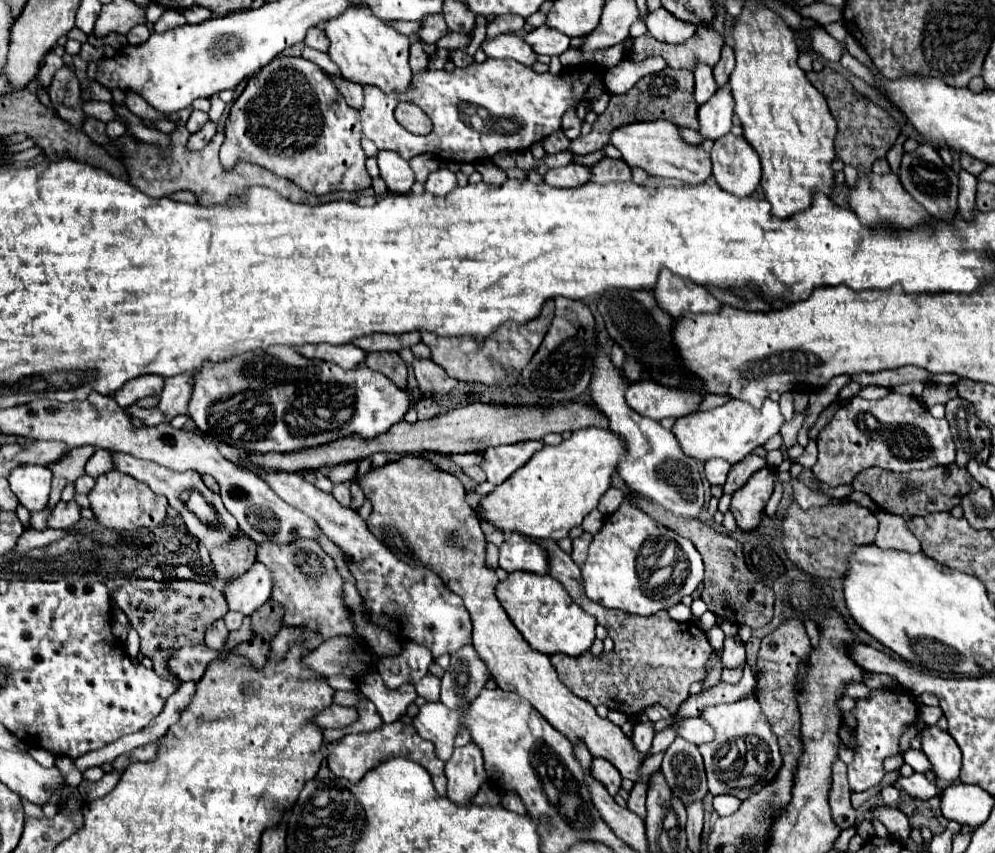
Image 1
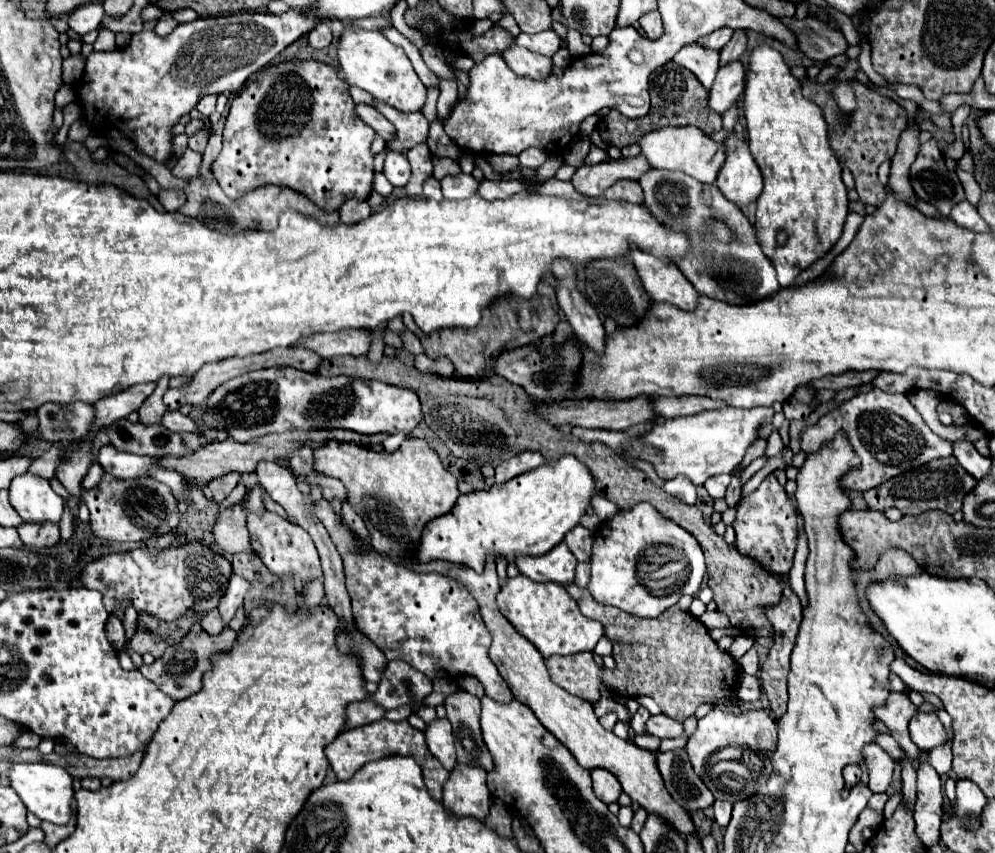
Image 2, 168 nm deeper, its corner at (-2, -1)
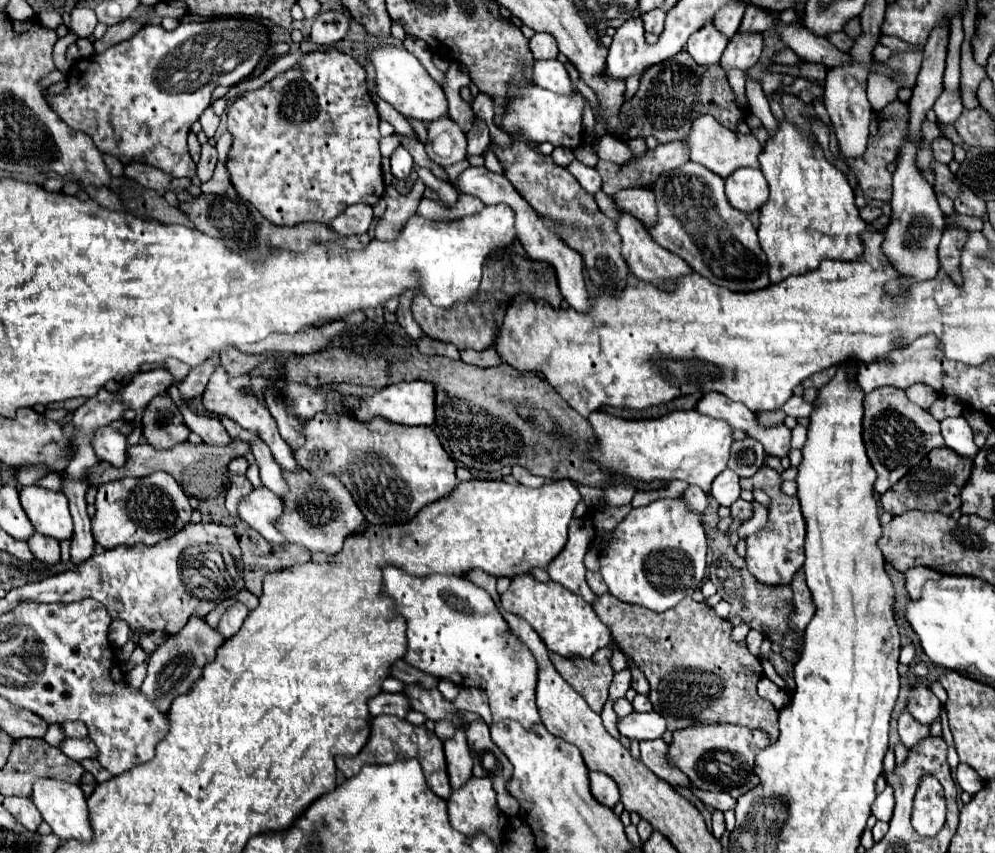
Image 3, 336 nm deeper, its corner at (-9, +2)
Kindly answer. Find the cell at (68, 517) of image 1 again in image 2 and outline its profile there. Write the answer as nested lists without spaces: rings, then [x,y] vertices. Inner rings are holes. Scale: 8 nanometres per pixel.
[[[23,522],[17,528],[21,540],[29,548],[43,548],[43,546],[53,546],[59,542],[59,524],[55,522],[43,522],[43,524],[31,524]]]

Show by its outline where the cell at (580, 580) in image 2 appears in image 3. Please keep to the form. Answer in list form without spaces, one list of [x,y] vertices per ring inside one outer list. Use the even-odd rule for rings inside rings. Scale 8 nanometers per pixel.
[[[588,571],[588,573],[586,573],[586,581],[588,581],[588,585],[590,585],[590,589],[592,589],[594,593],[598,593],[598,595],[608,593],[606,583],[604,583],[604,579],[602,579],[600,573],[592,573],[592,571]]]

